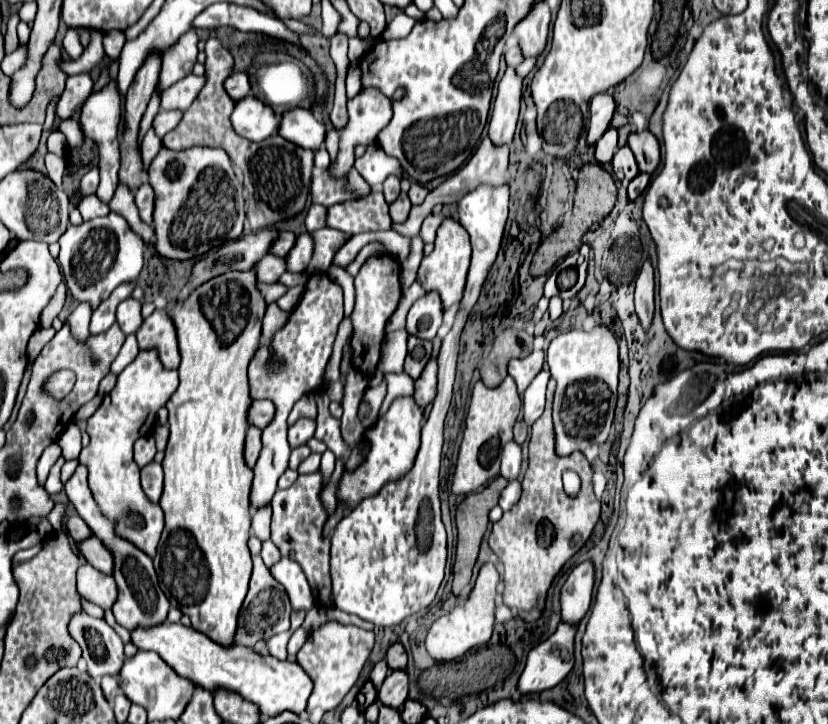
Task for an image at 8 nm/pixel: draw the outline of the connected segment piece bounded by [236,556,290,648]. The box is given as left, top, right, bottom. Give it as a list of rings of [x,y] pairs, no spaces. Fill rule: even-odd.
[[[252,556],[252,560],[254,560],[254,572],[252,572],[252,578],[250,578],[250,590],[248,590],[246,600],[244,600],[244,606],[242,606],[242,612],[240,612],[240,620],[238,620],[238,632],[236,632],[236,644],[238,646],[246,646],[246,648],[252,648],[258,640],[264,640],[266,632],[272,626],[276,626],[276,622],[286,612],[290,614],[290,600],[288,600],[288,594],[286,594],[284,586],[280,586],[272,578],[270,568],[264,566],[260,556]]]

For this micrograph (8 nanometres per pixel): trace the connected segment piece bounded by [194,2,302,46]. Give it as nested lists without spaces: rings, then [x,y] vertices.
[[[218,2],[208,6],[200,16],[194,18],[194,28],[220,28],[220,26],[232,26],[240,32],[260,32],[266,36],[272,36],[276,40],[284,40],[294,46],[302,46],[296,32],[292,32],[284,22],[260,14],[258,10],[250,6],[236,6],[230,2]]]

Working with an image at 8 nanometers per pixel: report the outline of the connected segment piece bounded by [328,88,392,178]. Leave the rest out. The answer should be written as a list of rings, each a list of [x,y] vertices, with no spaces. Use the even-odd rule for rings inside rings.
[[[368,88],[348,102],[348,114],[348,126],[340,132],[338,158],[328,166],[332,178],[342,178],[352,168],[354,146],[370,146],[376,140],[376,134],[390,122],[392,108],[390,100],[380,90]]]

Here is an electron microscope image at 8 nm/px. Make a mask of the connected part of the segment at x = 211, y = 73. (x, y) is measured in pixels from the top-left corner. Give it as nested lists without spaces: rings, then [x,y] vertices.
[[[206,42],[206,82],[192,106],[184,112],[180,124],[164,136],[164,146],[170,150],[184,150],[192,146],[212,146],[222,148],[228,152],[232,164],[236,164],[244,174],[244,184],[250,194],[250,200],[254,200],[256,208],[266,216],[268,226],[274,226],[278,222],[284,222],[304,210],[308,190],[310,190],[310,176],[314,166],[314,152],[304,150],[284,138],[278,138],[276,150],[248,150],[250,142],[242,136],[238,136],[232,130],[230,124],[230,112],[234,106],[234,100],[224,90],[224,80],[232,72],[232,56],[220,42]]]

